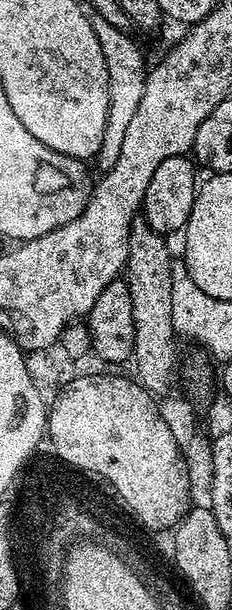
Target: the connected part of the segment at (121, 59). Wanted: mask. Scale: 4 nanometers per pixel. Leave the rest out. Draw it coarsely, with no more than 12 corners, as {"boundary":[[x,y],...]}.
{"boundary":[[91,16],[109,74],[109,114],[97,163],[117,162],[145,94],[148,69],[122,28]]}

